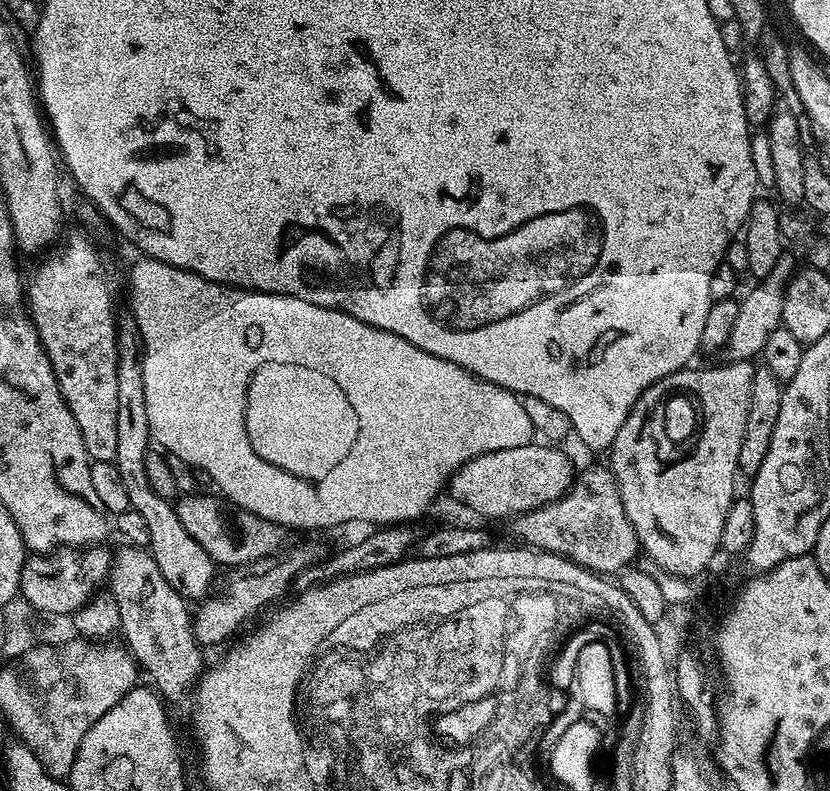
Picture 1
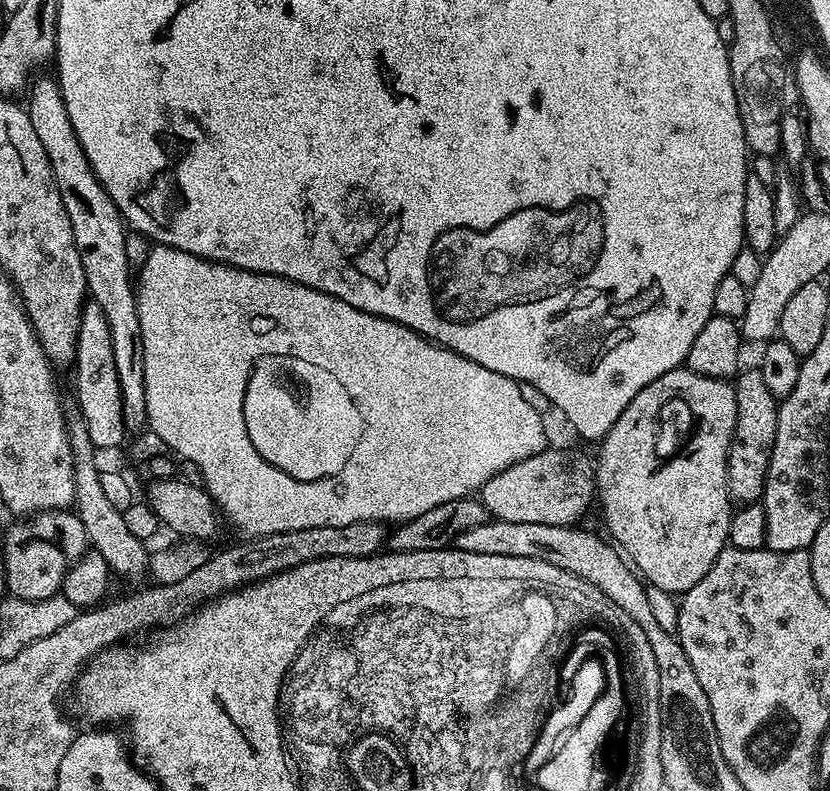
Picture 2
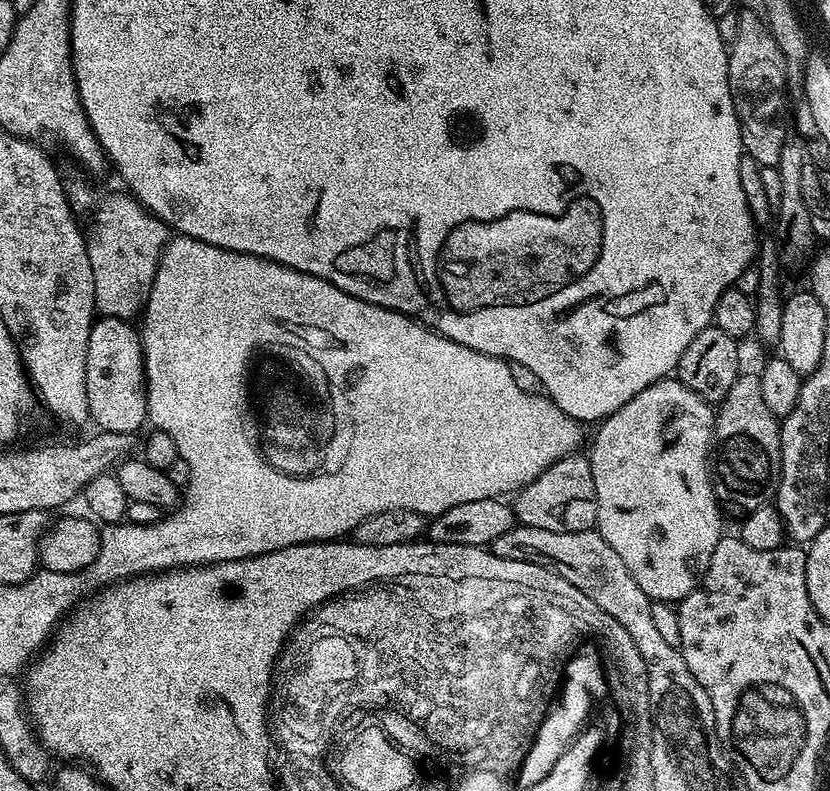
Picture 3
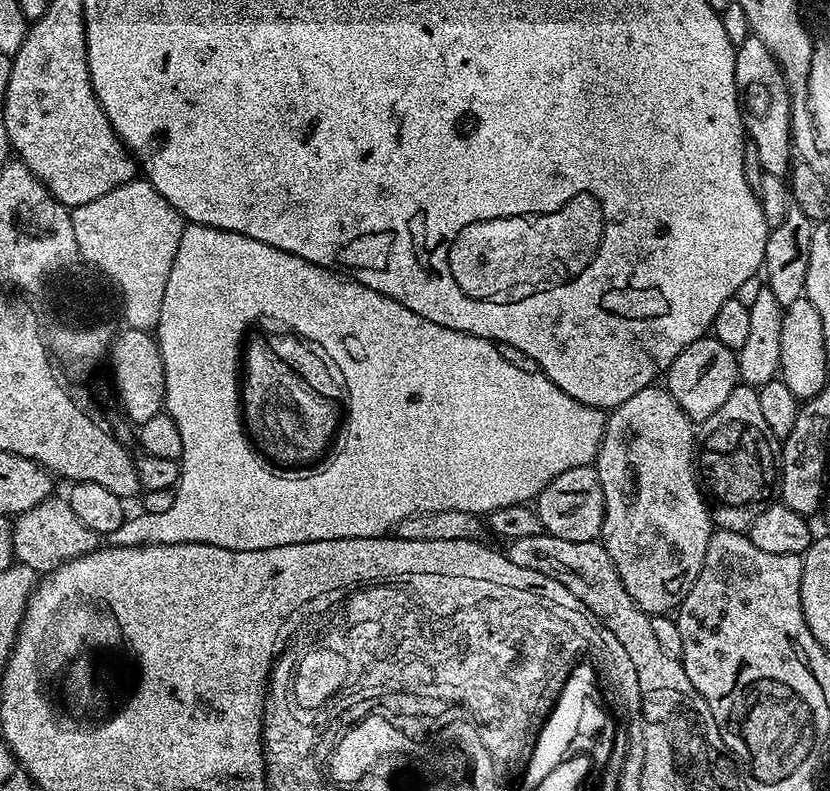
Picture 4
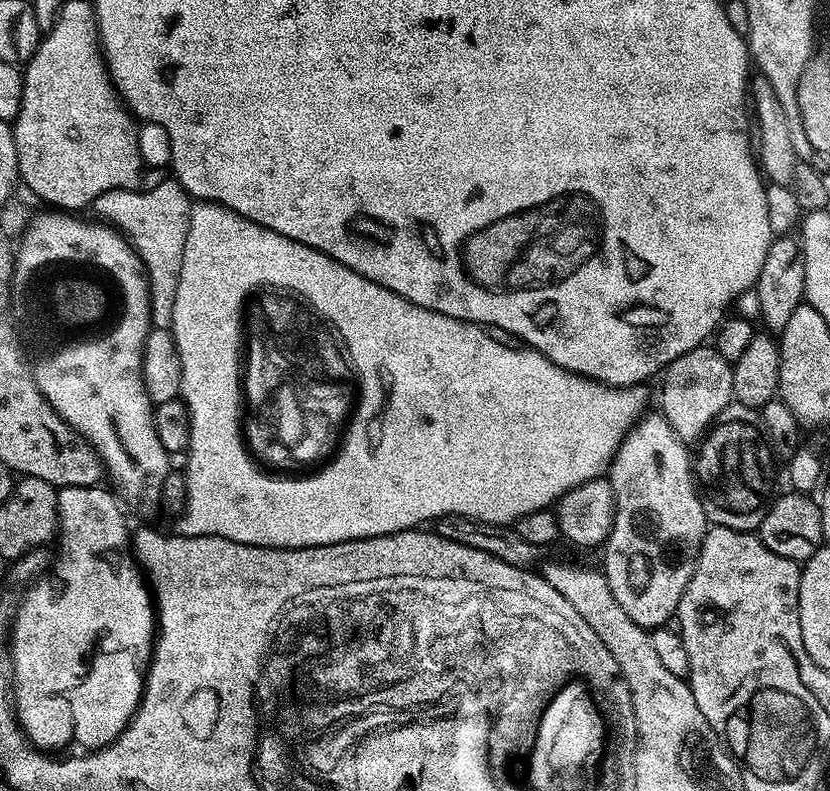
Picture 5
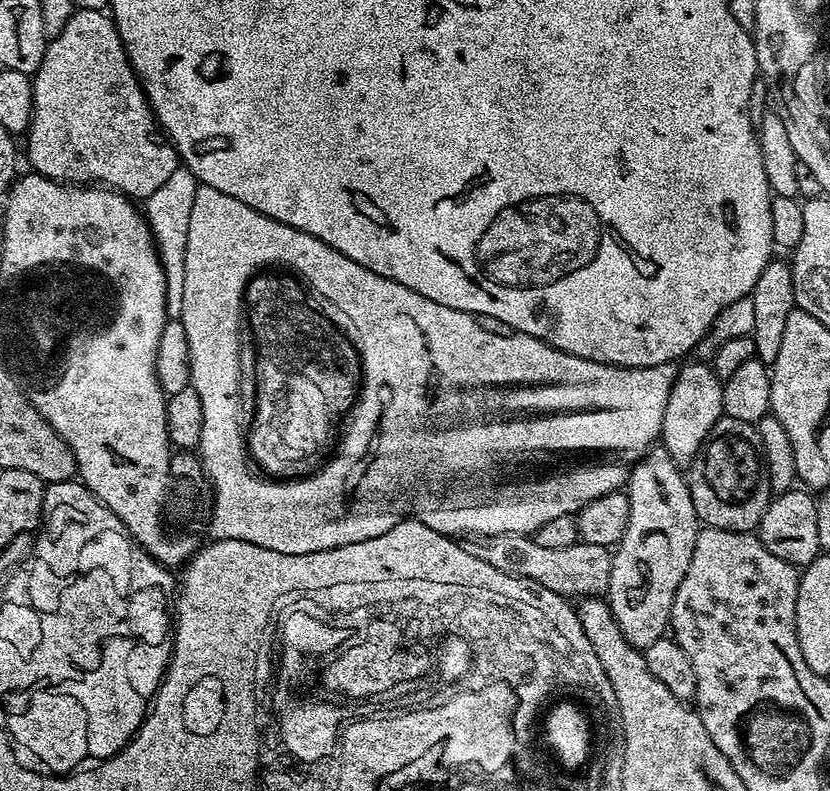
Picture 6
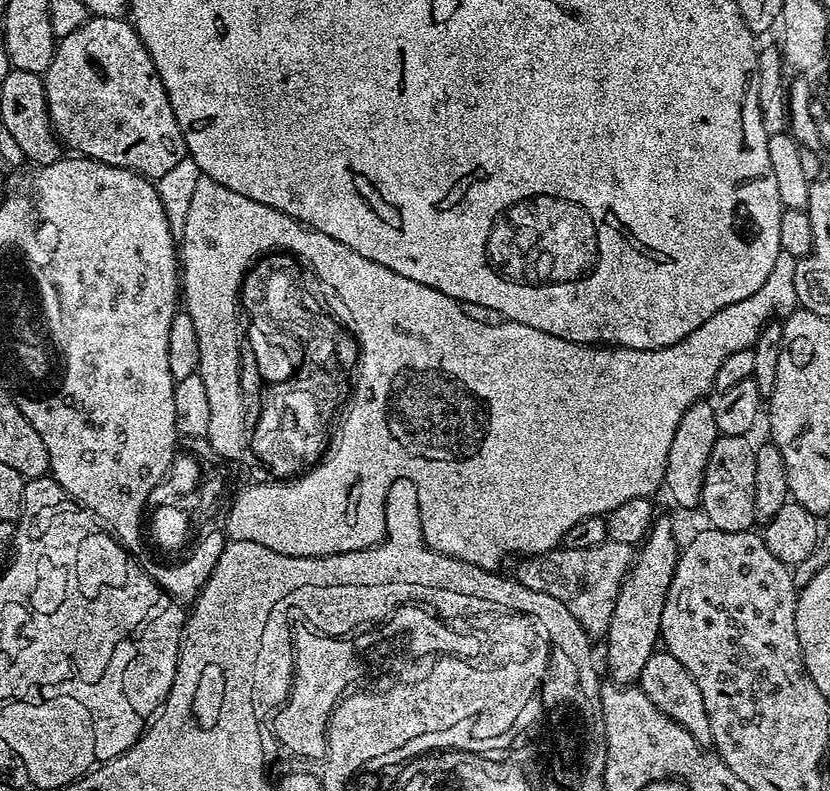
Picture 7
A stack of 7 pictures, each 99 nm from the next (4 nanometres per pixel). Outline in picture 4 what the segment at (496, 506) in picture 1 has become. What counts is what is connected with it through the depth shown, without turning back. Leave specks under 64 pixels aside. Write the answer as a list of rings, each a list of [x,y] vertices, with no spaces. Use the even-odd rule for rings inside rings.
[[[592,464],[574,466],[574,470],[566,470],[566,474],[558,474],[554,482],[543,488],[534,501],[538,518],[542,522],[544,531],[554,538],[566,538],[566,542],[599,541],[604,530],[604,495],[602,482],[598,482],[598,474]]]

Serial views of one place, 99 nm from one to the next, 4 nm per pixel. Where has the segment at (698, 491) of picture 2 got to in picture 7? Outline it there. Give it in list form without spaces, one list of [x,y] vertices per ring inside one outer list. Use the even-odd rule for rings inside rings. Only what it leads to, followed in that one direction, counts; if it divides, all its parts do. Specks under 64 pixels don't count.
[[[657,519],[635,553],[632,569],[620,587],[618,602],[608,623],[608,672],[612,675],[609,677],[621,686],[632,686],[639,681],[642,666],[646,666],[661,643],[662,606],[674,578],[677,555],[678,543],[672,537],[671,522]]]

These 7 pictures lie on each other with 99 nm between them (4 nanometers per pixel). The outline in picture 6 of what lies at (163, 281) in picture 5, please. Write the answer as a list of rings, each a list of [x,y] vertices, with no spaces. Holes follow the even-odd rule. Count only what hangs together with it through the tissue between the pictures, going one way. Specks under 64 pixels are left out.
[[[177,166],[170,178],[144,202],[145,220],[148,221],[160,264],[163,266],[167,288],[167,312],[172,318],[179,317],[182,308],[182,292],[185,290],[186,231],[189,229],[190,209],[197,187],[198,181],[190,174],[188,168]]]

